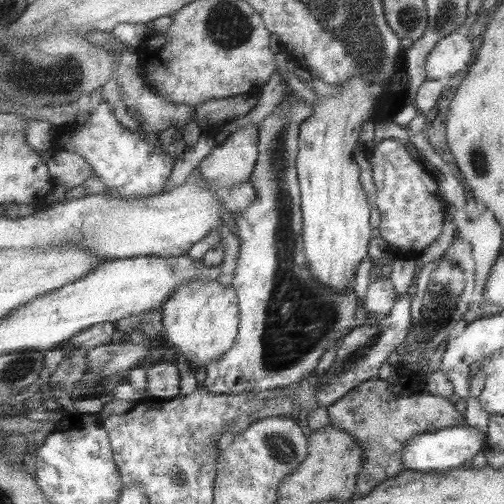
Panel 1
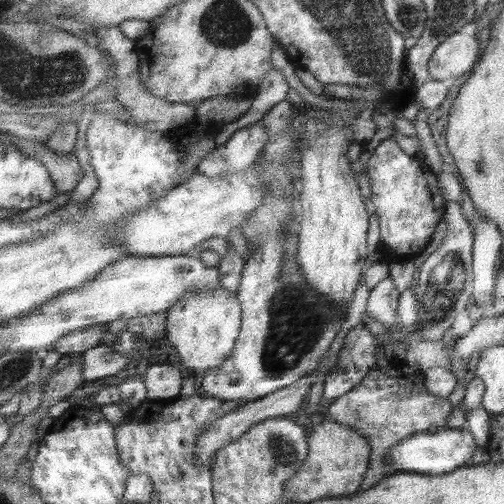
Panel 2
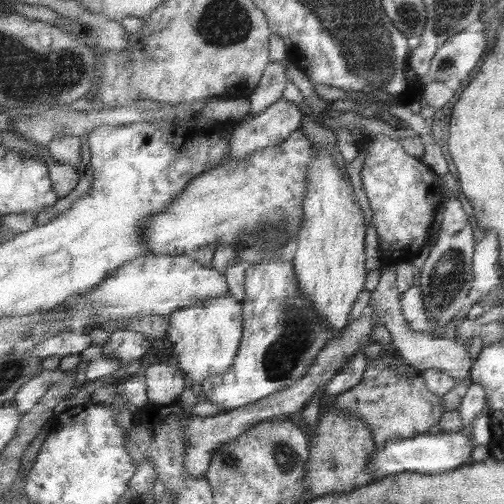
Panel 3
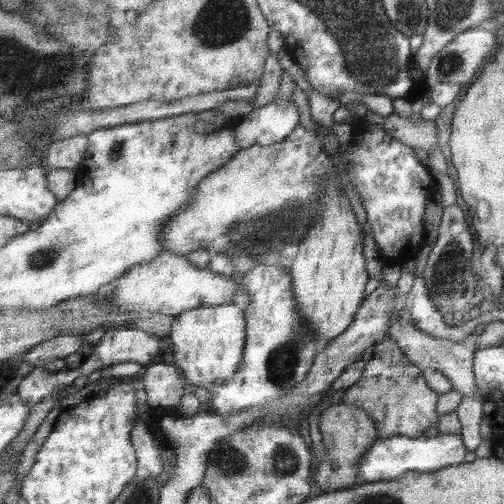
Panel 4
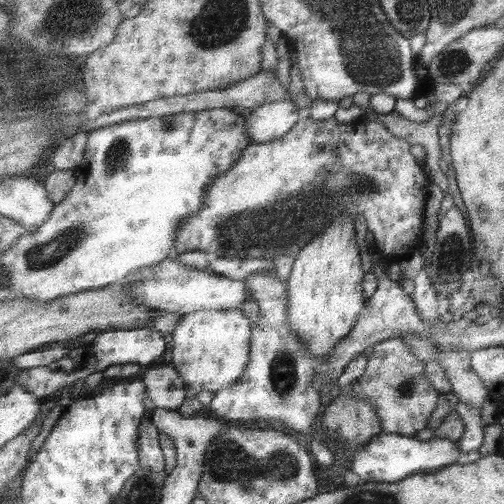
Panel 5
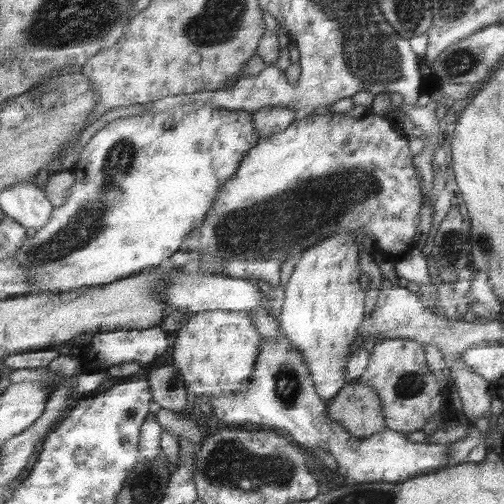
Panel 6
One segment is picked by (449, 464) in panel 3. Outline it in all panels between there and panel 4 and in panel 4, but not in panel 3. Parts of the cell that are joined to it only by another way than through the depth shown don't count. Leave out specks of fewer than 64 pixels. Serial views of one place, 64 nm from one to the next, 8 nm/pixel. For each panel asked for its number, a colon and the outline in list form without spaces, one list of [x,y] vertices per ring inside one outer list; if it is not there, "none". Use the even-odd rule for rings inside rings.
4: [[[439,434],[435,438],[397,436],[397,438],[377,440],[371,454],[363,460],[361,478],[365,480],[365,484],[373,484],[373,482],[383,482],[383,480],[397,480],[405,474],[435,474],[435,472],[465,464],[465,458],[469,452],[471,450],[467,442],[459,434],[445,434],[445,436]]]

